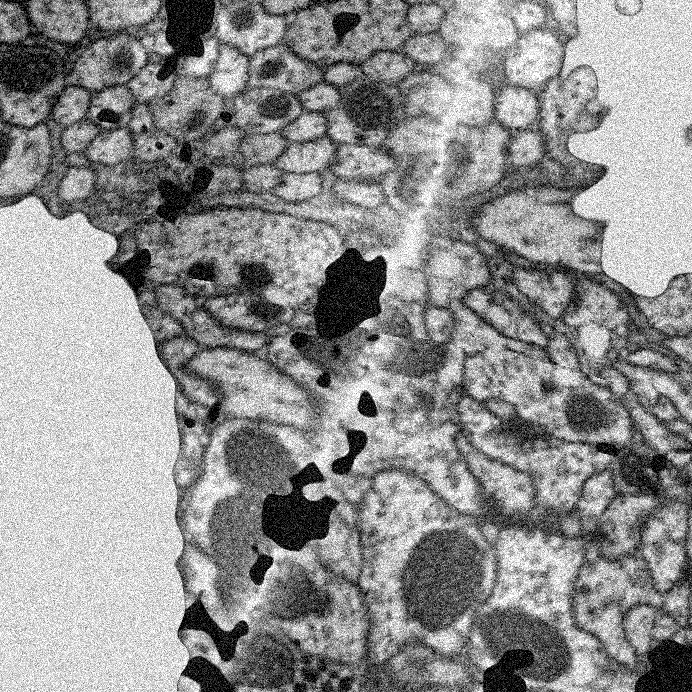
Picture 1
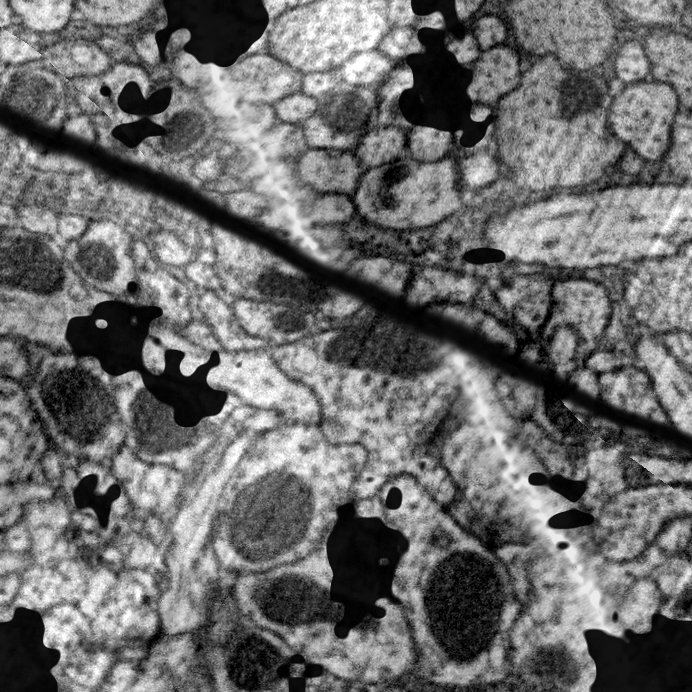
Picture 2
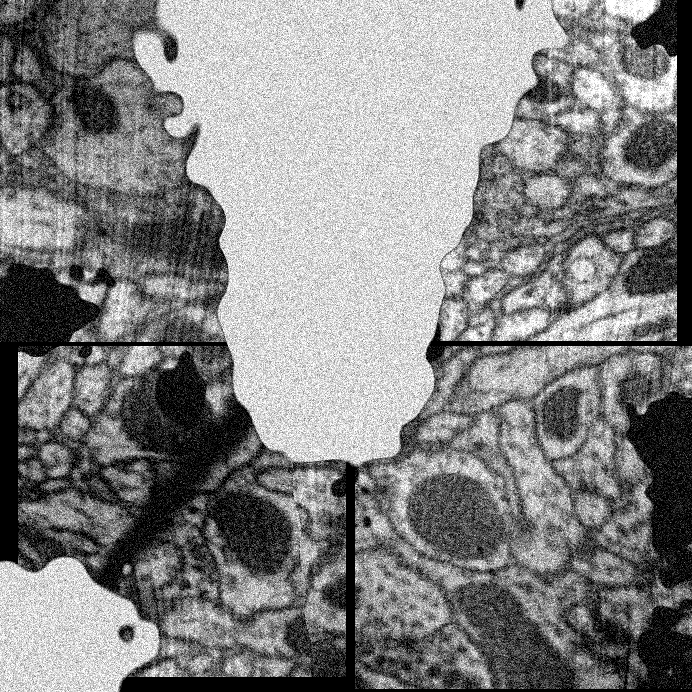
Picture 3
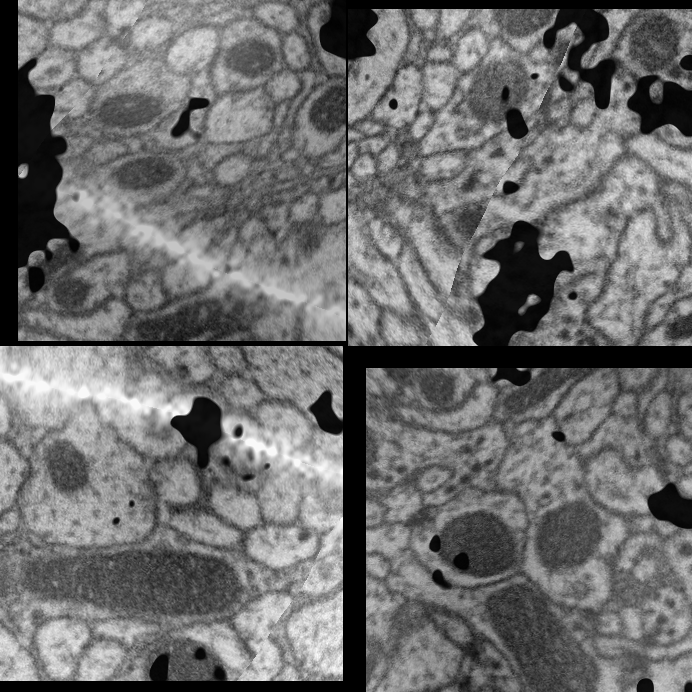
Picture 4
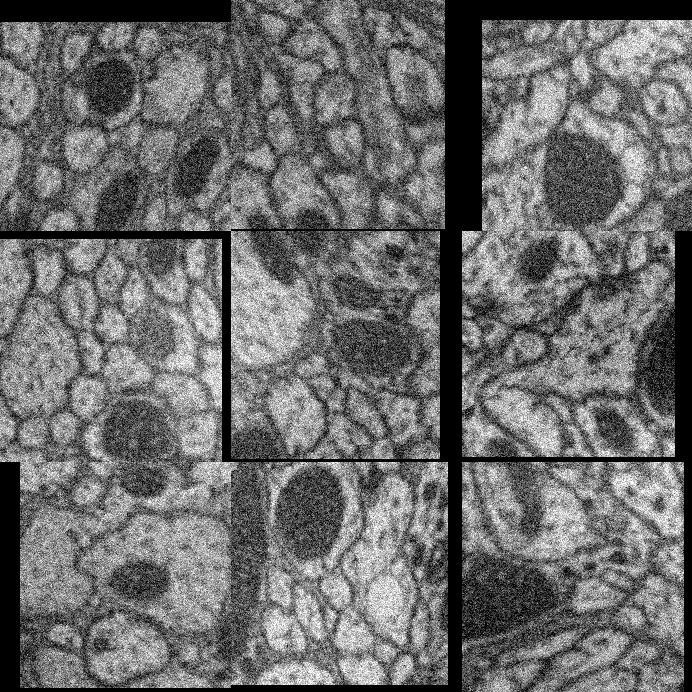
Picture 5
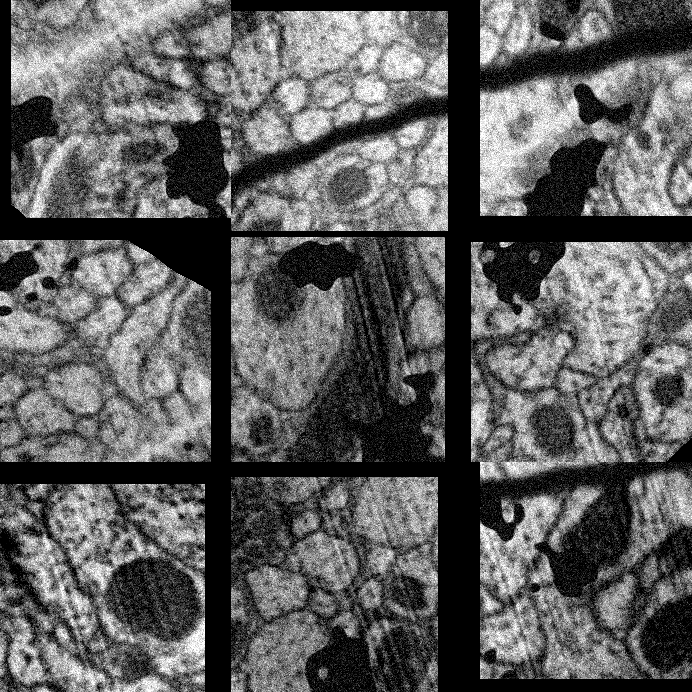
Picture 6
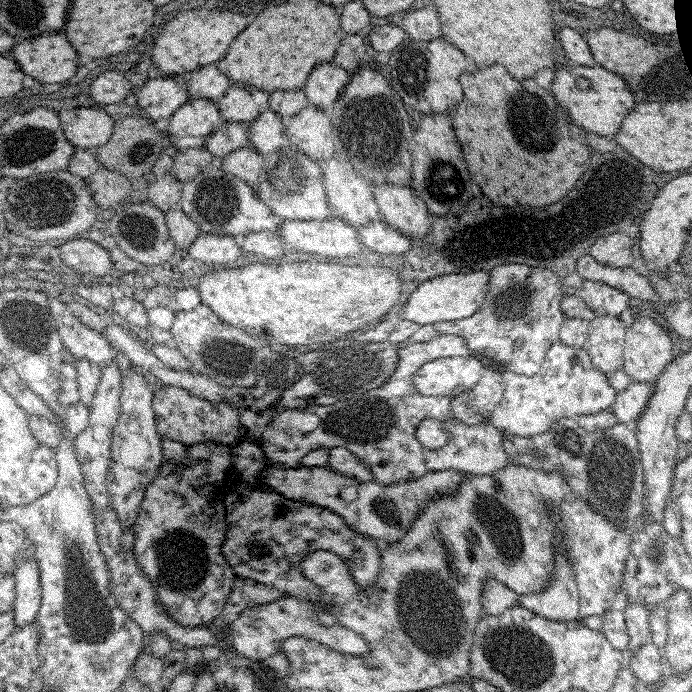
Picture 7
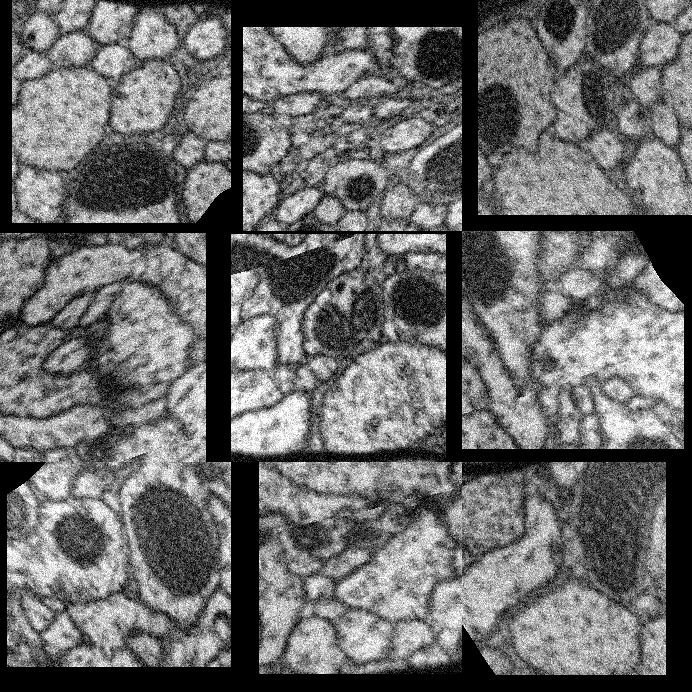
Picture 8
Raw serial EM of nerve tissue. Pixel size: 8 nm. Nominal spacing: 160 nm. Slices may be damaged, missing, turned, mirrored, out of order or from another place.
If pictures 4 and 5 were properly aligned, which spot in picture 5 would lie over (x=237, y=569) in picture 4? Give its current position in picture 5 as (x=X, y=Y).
(x=240, y=441)

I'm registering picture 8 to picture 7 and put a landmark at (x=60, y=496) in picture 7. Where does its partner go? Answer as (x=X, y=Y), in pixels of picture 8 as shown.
(x=531, y=331)

